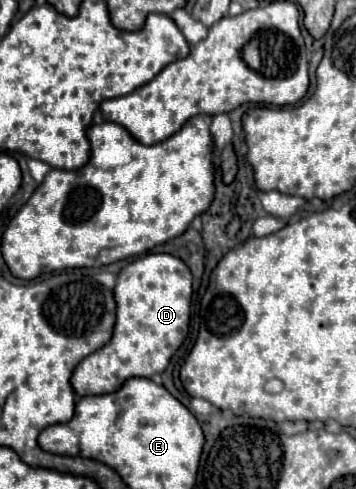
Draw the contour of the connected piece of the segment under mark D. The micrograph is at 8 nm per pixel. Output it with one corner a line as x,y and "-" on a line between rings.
148,253
128,263
114,287
114,299
118,303
114,335
102,349
88,355
74,369
72,387
76,395
116,393
130,377
162,373
188,335
190,297
192,273
182,259
168,253

